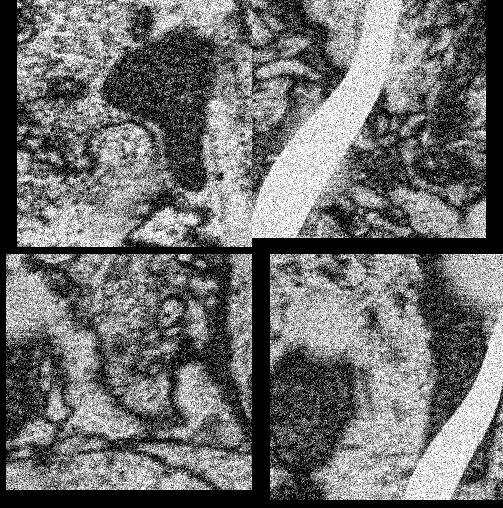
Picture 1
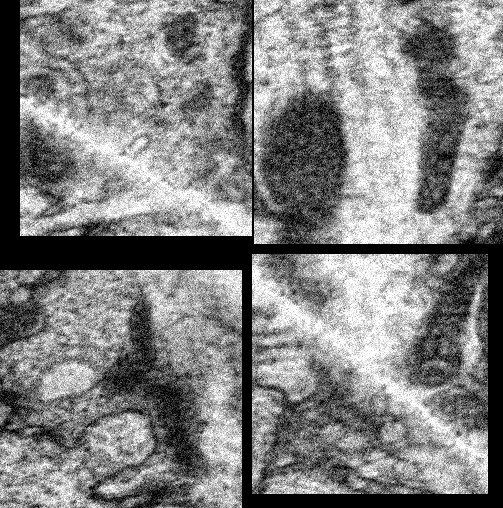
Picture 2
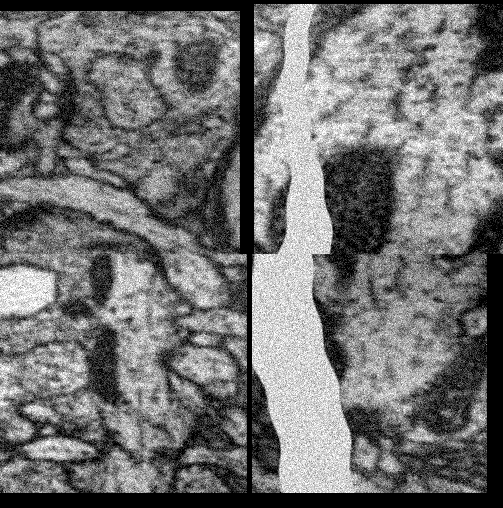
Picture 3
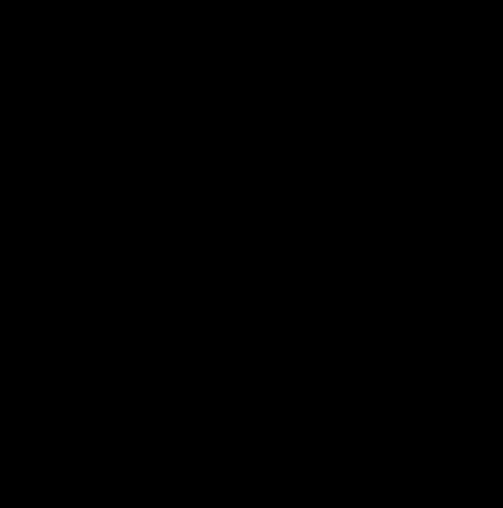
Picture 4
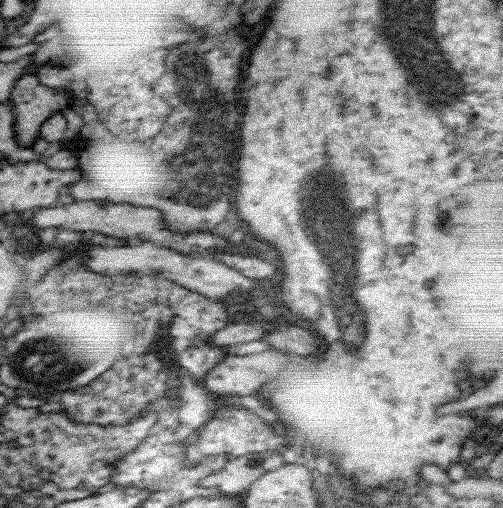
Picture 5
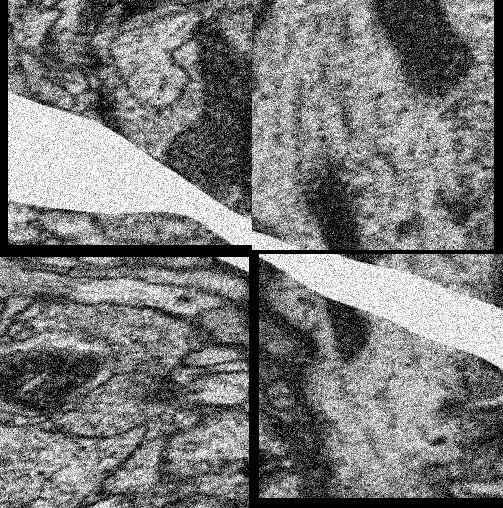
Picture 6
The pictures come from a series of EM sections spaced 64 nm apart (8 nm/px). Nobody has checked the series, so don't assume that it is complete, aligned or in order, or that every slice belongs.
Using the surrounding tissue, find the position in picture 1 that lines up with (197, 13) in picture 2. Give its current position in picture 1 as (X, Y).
(176, 265)

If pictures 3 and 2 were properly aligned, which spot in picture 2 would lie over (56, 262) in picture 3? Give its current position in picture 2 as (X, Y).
(96, 338)

